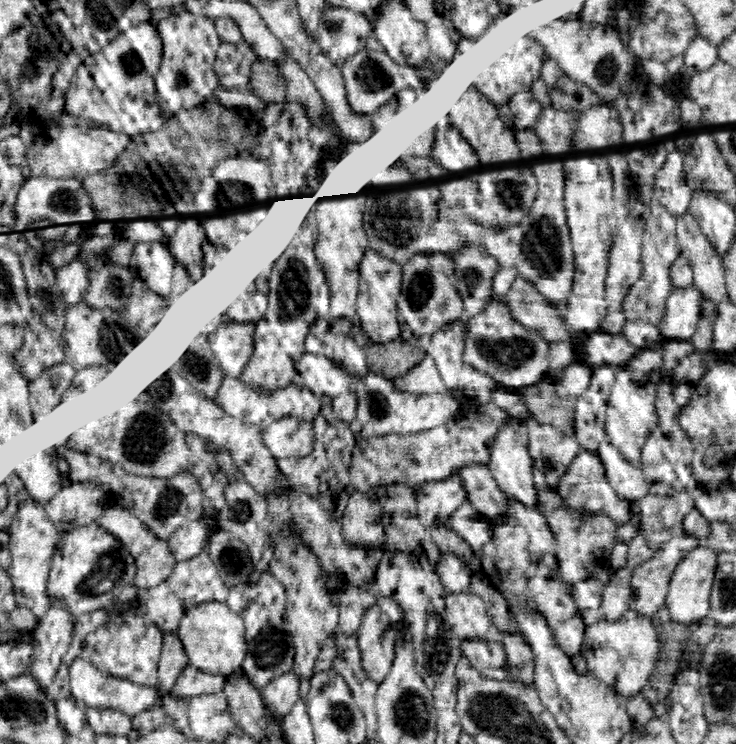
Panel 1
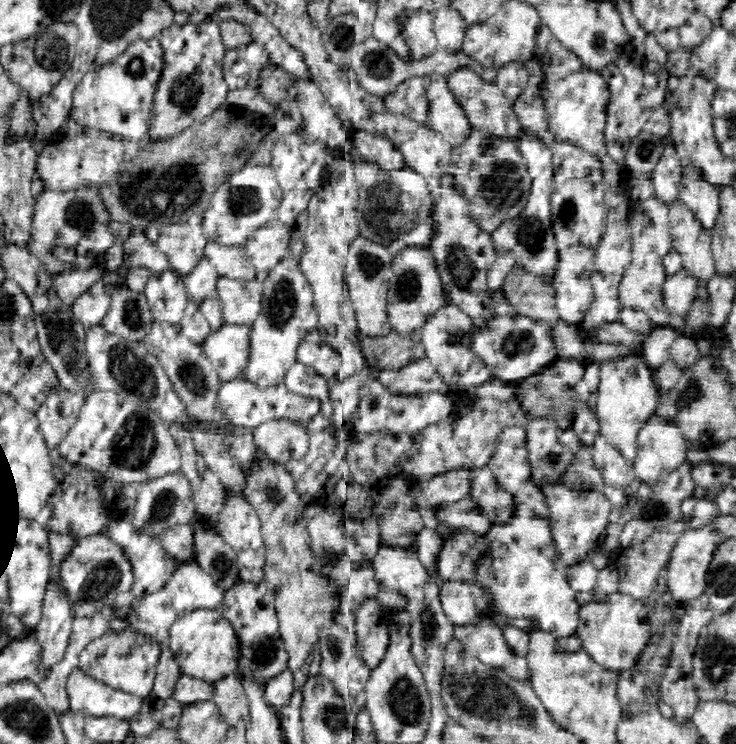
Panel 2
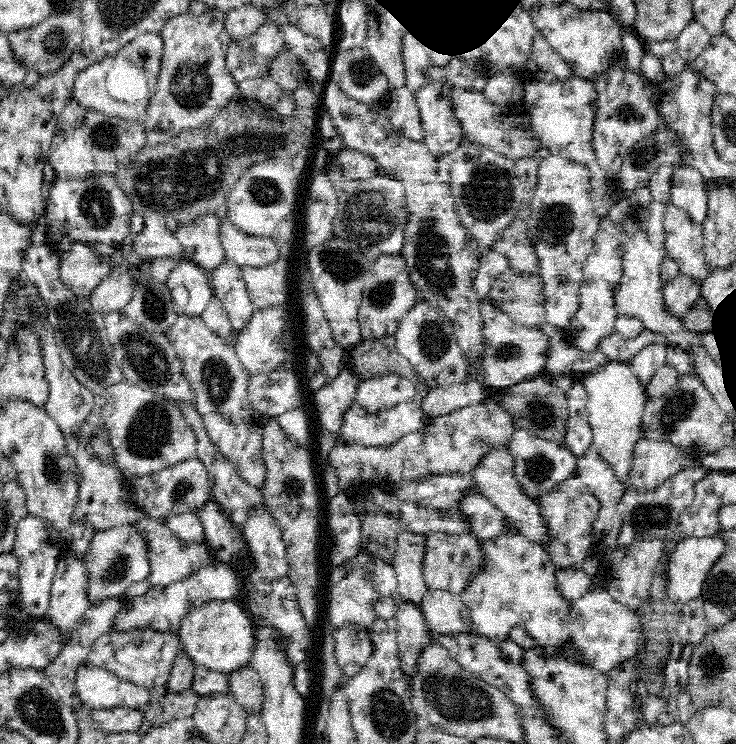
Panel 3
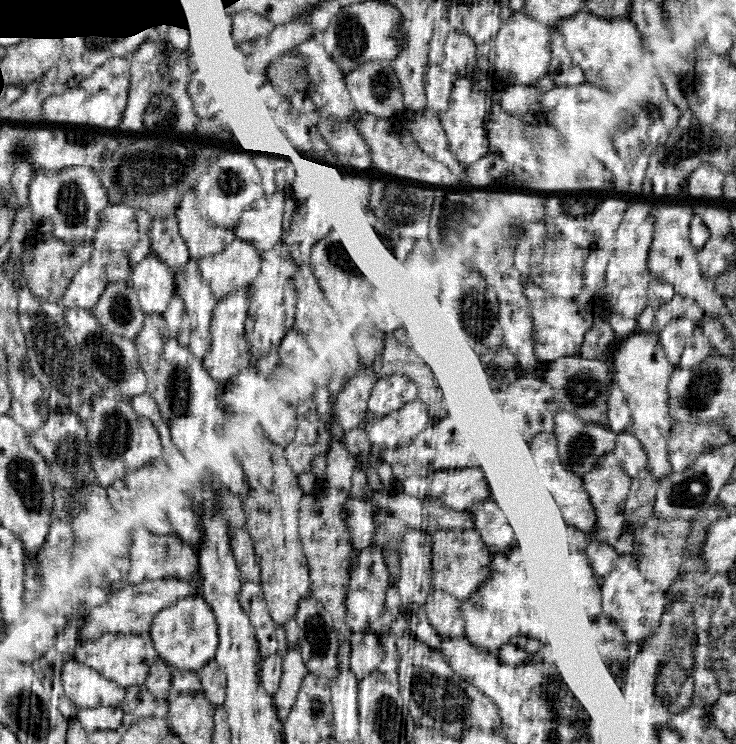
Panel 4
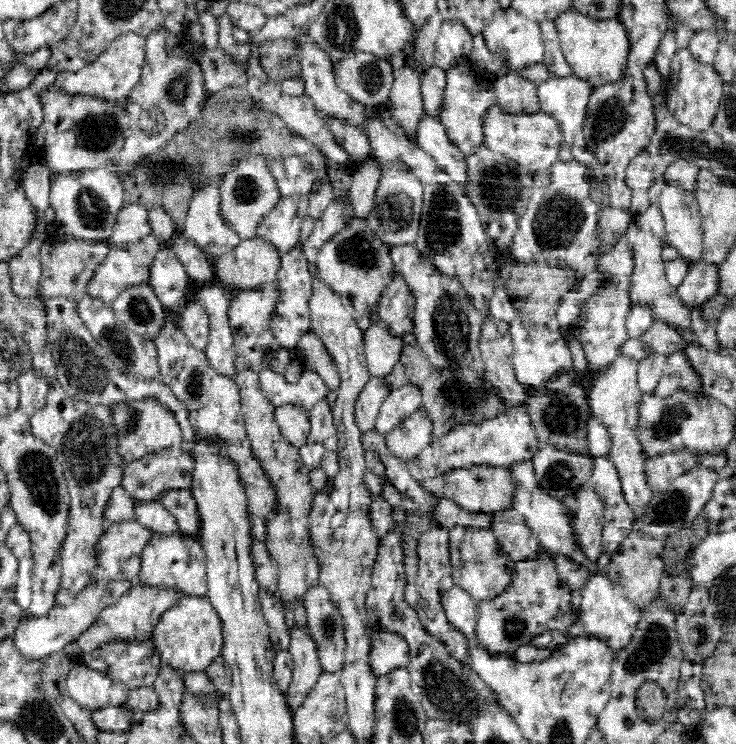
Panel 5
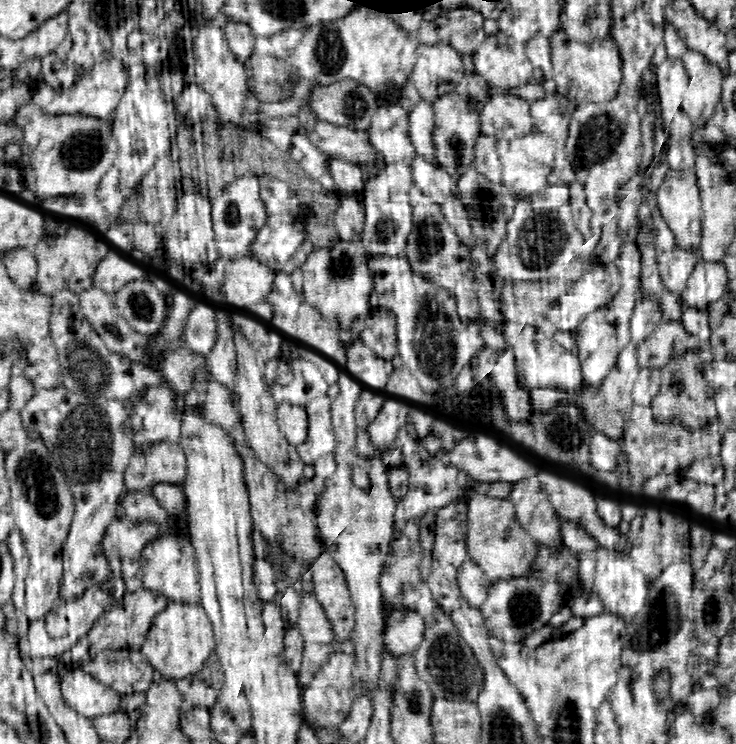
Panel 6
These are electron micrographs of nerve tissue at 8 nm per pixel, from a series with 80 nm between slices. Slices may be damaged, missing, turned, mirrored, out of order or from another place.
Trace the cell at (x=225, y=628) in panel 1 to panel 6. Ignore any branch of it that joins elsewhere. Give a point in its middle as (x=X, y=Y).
(x=181, y=640)

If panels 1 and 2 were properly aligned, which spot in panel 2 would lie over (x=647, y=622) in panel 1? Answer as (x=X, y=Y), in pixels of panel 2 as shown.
(x=639, y=607)

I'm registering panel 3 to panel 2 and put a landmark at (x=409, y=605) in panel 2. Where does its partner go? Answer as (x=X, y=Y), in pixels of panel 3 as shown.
(x=390, y=613)

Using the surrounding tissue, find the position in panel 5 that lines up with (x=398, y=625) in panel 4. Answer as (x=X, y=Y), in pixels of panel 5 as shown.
(x=414, y=623)

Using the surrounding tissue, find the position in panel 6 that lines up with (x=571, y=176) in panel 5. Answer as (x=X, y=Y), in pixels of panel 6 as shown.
(x=558, y=198)

